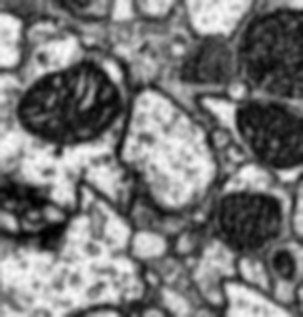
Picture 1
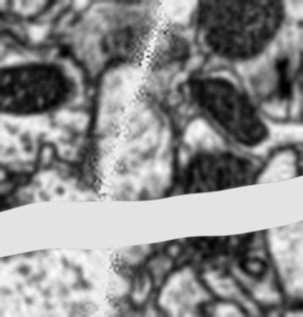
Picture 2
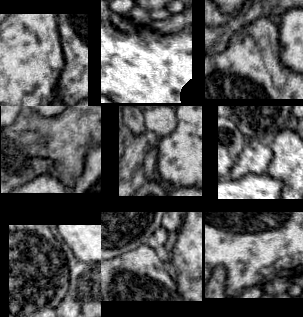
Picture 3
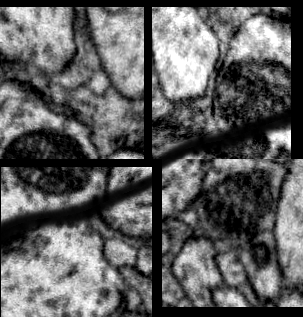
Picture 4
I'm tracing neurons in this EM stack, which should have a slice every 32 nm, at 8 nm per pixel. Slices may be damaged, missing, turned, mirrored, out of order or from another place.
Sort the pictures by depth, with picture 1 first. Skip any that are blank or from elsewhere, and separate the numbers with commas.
1, 3, 4, 2

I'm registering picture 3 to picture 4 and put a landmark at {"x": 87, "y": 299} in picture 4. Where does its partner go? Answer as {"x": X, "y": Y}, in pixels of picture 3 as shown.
{"x": 187, "y": 167}

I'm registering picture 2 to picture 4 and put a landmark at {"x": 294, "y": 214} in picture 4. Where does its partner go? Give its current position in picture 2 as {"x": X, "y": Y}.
{"x": 284, "y": 233}

